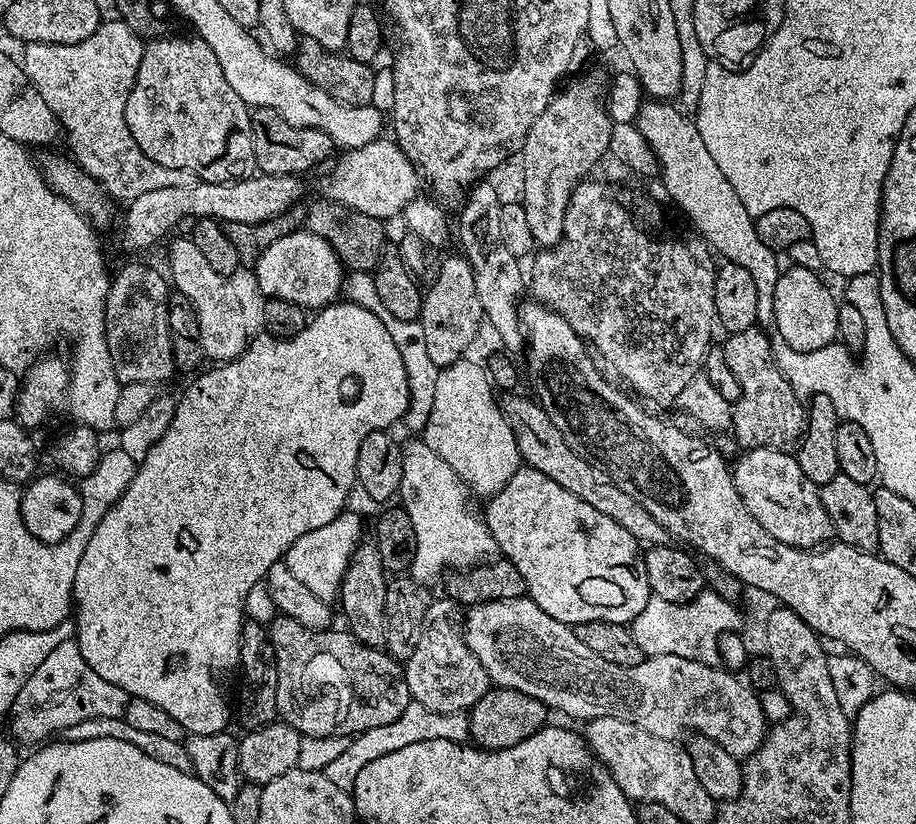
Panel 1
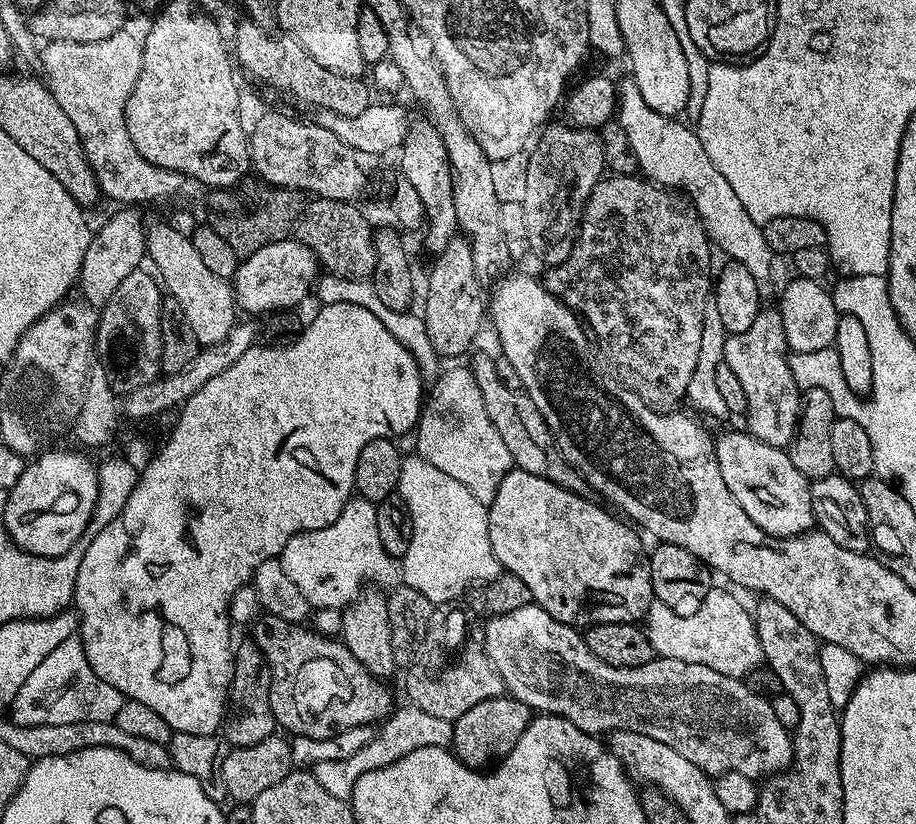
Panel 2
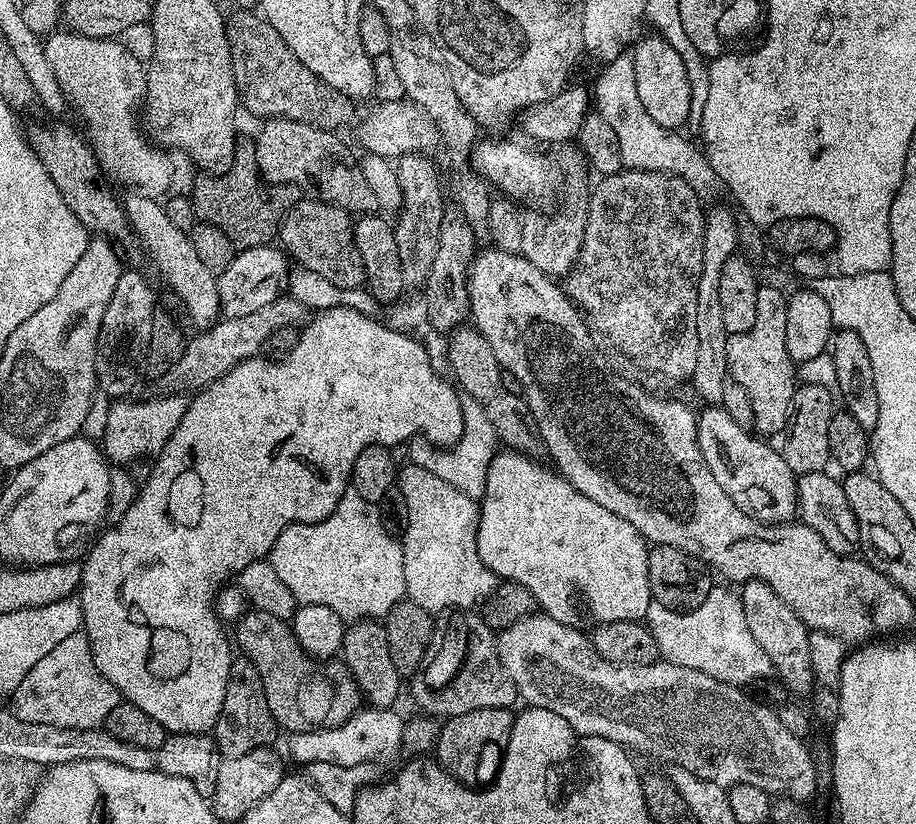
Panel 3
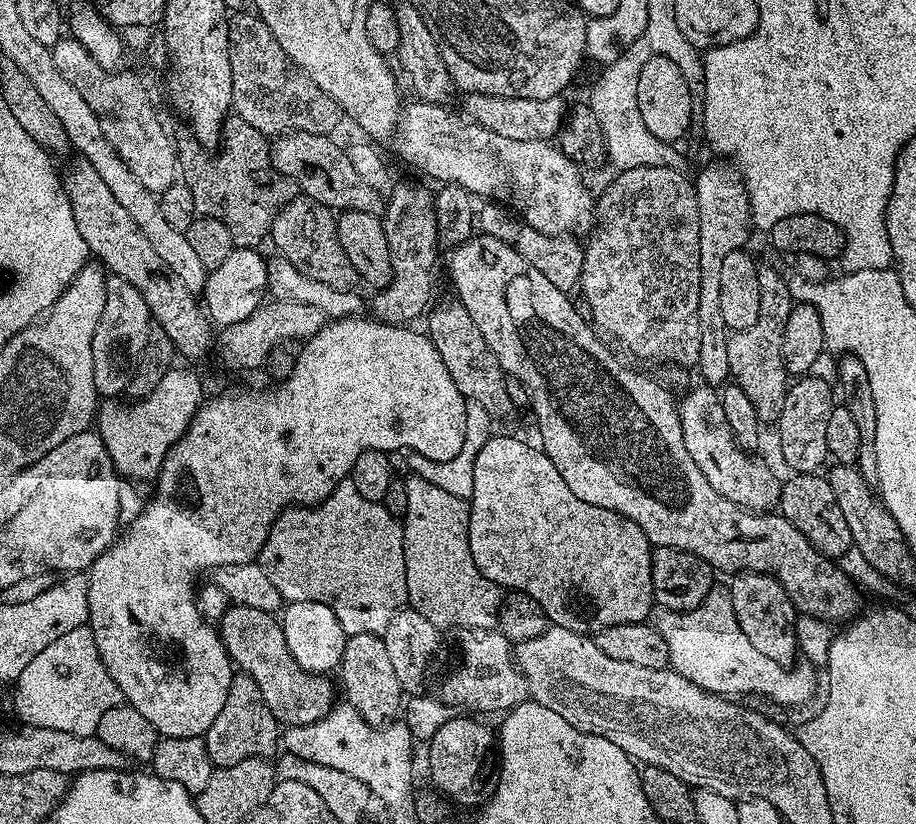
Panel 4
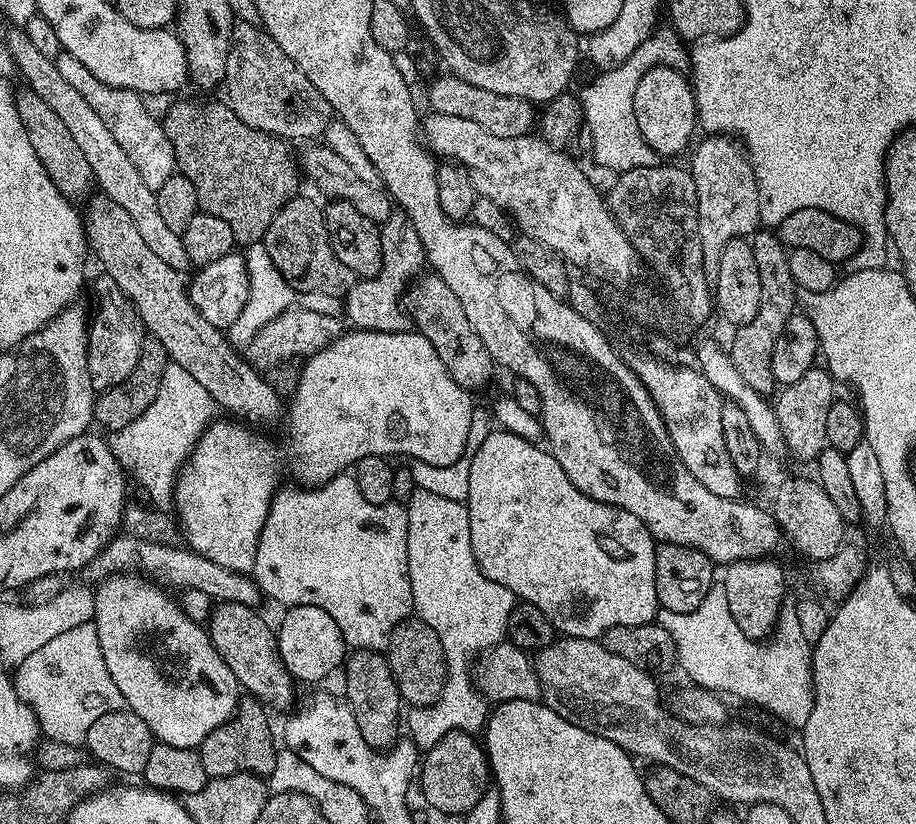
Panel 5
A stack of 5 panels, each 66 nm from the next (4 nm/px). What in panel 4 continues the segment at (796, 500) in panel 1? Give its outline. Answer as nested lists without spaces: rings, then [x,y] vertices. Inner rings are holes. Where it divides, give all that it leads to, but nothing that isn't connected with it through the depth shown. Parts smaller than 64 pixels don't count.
[[[699,386],[679,401],[680,421],[682,422],[682,438],[686,442],[686,450],[690,450],[690,458],[698,462],[698,470],[706,474],[706,482],[722,494],[722,498],[730,498],[739,508],[750,512],[771,513],[779,505],[781,477],[772,473],[772,468],[756,454],[741,448],[730,430],[730,422],[726,422],[726,414],[722,414],[720,393],[712,386]]]

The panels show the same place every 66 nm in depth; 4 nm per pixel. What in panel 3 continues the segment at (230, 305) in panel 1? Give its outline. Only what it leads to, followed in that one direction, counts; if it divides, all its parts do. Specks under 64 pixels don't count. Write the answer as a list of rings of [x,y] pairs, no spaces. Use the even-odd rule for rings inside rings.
[[[128,194],[132,196],[123,197],[124,213],[128,216],[128,223],[134,236],[144,243],[146,251],[152,255],[152,260],[156,263],[156,268],[160,271],[160,276],[172,287],[172,292],[184,303],[184,308],[188,311],[188,316],[197,325],[197,329],[203,330],[216,323],[220,316],[220,303],[218,302],[218,286],[216,285],[217,273],[206,270],[206,265],[198,258],[198,253],[188,240],[188,233],[178,230],[178,226],[170,223],[170,218],[166,218],[166,210],[159,199],[143,194]]]

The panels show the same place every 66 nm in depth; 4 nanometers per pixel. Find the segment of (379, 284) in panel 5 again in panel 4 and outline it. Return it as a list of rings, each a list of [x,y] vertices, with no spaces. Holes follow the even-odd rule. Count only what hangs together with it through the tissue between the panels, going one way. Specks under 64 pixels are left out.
[[[400,184],[395,188],[396,185],[387,197],[382,217],[386,243],[390,246],[392,280],[375,293],[376,301],[372,308],[376,311],[373,312],[375,319],[404,326],[412,322],[415,316],[423,317],[429,307],[428,295],[432,292],[432,271],[436,268],[438,241],[433,193],[424,188],[411,188],[408,184]]]

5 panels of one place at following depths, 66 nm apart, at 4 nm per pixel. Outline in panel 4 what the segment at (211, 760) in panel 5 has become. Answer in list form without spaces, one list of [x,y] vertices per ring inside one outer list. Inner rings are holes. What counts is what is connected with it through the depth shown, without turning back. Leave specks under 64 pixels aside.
[[[237,671],[230,682],[230,690],[226,690],[222,711],[203,735],[213,768],[235,766],[238,762],[246,762],[246,758],[275,757],[281,736],[281,725],[277,724],[274,714],[270,714],[270,706],[266,706],[258,682],[245,672]]]

